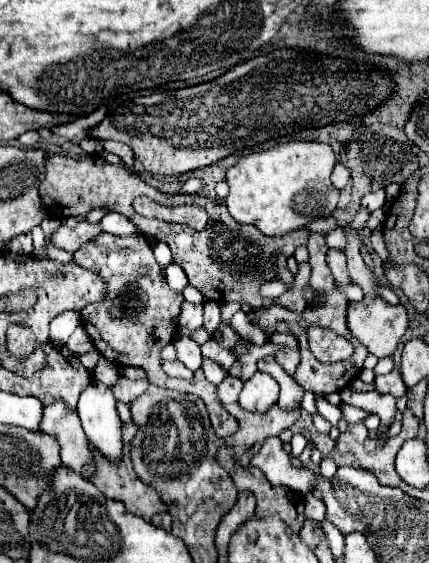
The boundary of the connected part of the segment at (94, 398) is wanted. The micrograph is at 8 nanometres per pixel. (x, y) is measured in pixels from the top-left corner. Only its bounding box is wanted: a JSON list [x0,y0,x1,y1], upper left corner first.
[77,379,121,459]

